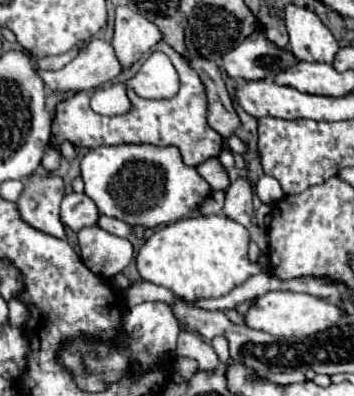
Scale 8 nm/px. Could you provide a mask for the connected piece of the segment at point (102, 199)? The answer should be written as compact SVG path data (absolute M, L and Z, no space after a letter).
M104 145L90 149L80 159L80 167L86 185L84 193L96 203L98 211L142 229L154 229L196 213L212 191L196 167L188 167L182 161L182 155L174 145Z

